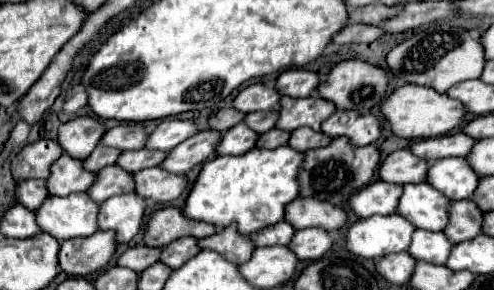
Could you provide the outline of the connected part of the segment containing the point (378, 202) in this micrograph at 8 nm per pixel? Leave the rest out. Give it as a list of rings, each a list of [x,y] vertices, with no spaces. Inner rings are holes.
[[[373,181],[365,185],[361,191],[353,193],[347,203],[349,209],[357,217],[371,217],[371,215],[391,215],[397,209],[397,201],[401,197],[401,185]]]

